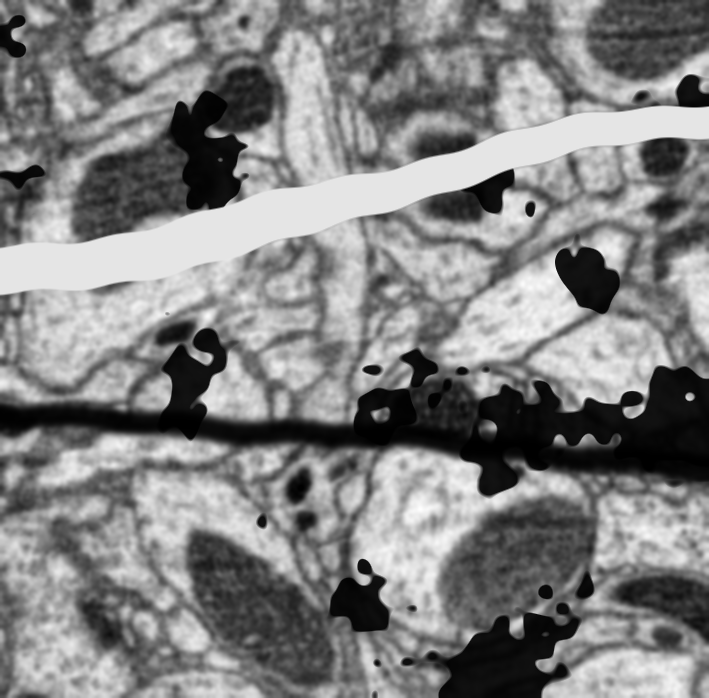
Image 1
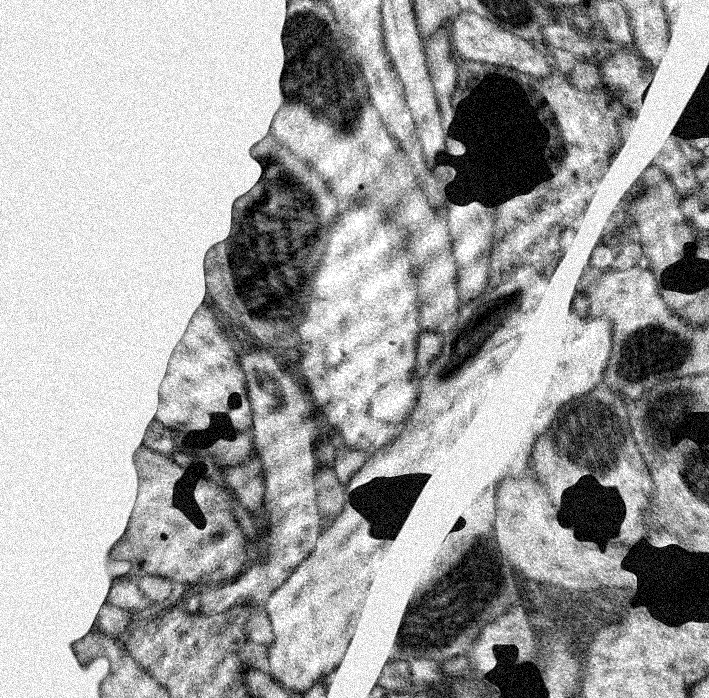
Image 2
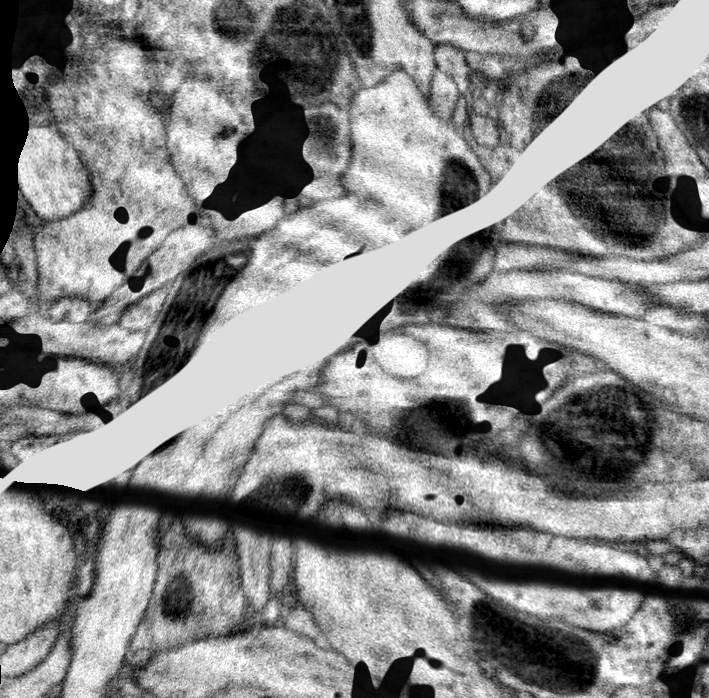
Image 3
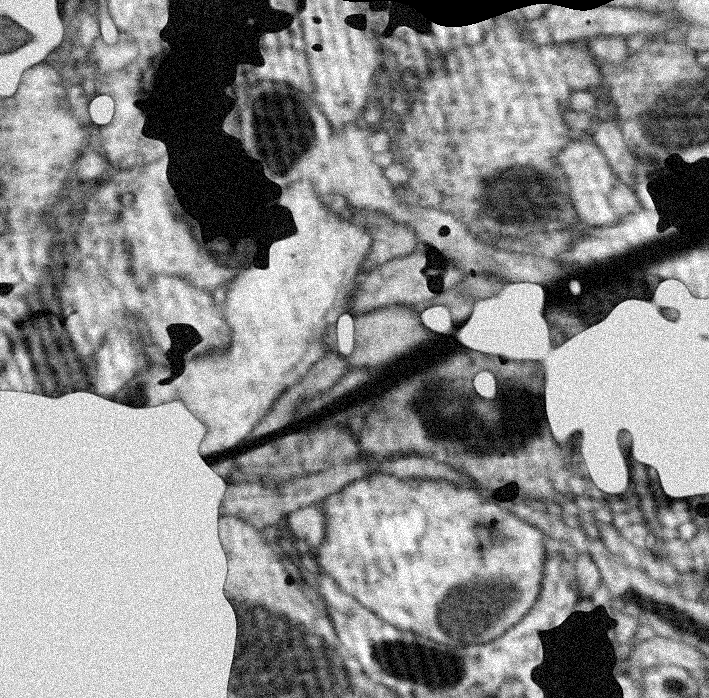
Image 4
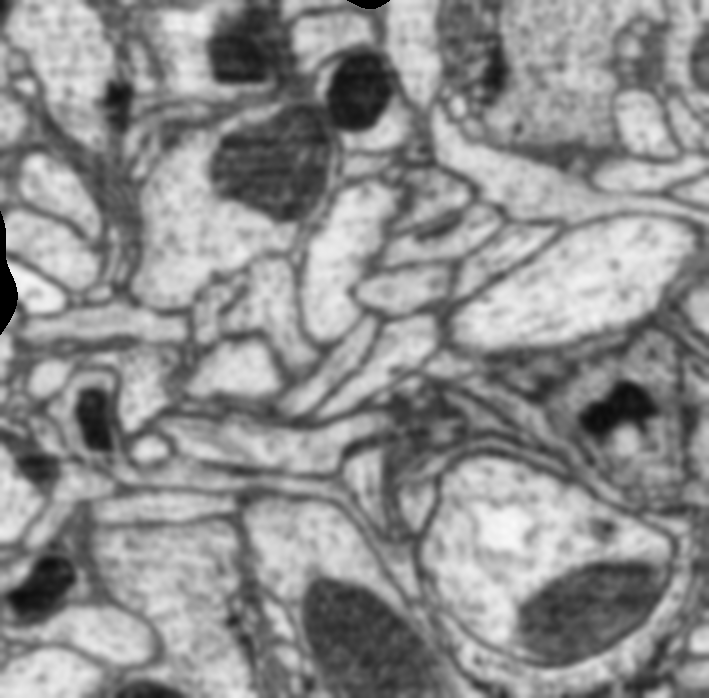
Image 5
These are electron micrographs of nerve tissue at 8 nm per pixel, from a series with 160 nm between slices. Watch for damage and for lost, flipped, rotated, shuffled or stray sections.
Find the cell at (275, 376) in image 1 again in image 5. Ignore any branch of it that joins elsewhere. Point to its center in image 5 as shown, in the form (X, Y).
(396, 293)

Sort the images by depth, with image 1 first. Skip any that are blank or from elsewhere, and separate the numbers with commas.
1, 5, 4, 2, 3

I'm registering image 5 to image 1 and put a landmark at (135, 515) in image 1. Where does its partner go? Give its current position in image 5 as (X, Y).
(237, 524)

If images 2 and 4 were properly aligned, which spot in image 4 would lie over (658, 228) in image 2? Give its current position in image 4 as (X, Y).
(401, 103)

